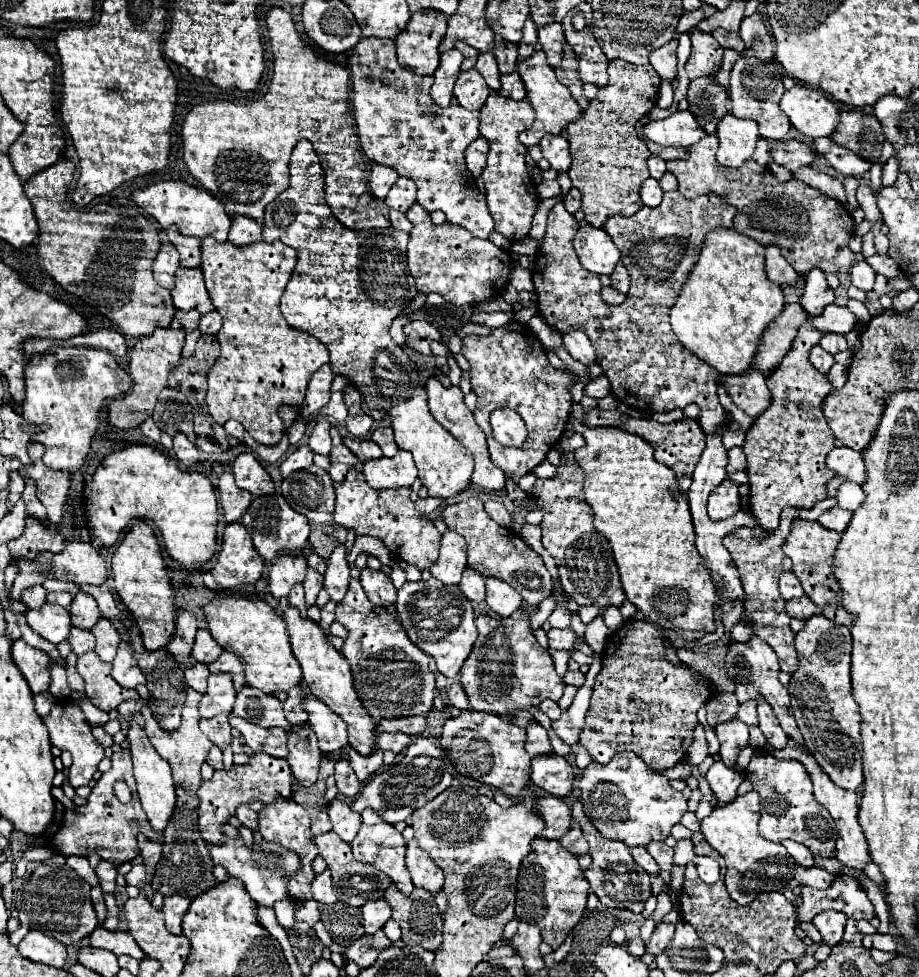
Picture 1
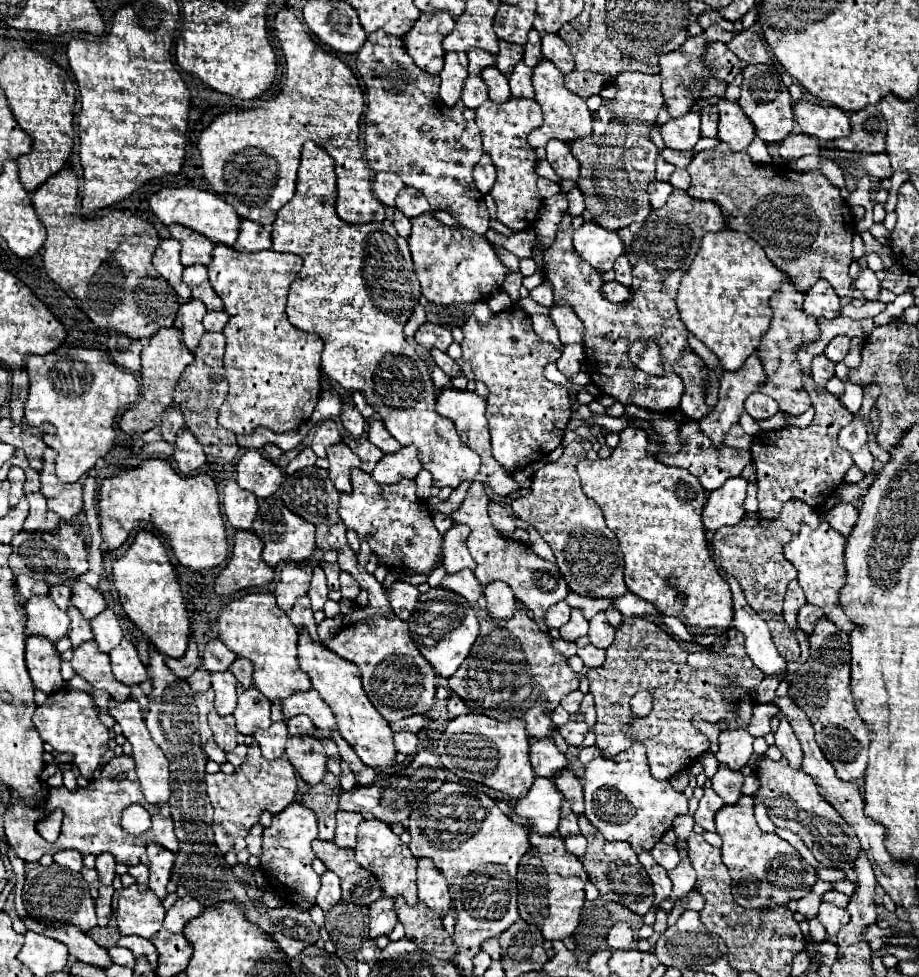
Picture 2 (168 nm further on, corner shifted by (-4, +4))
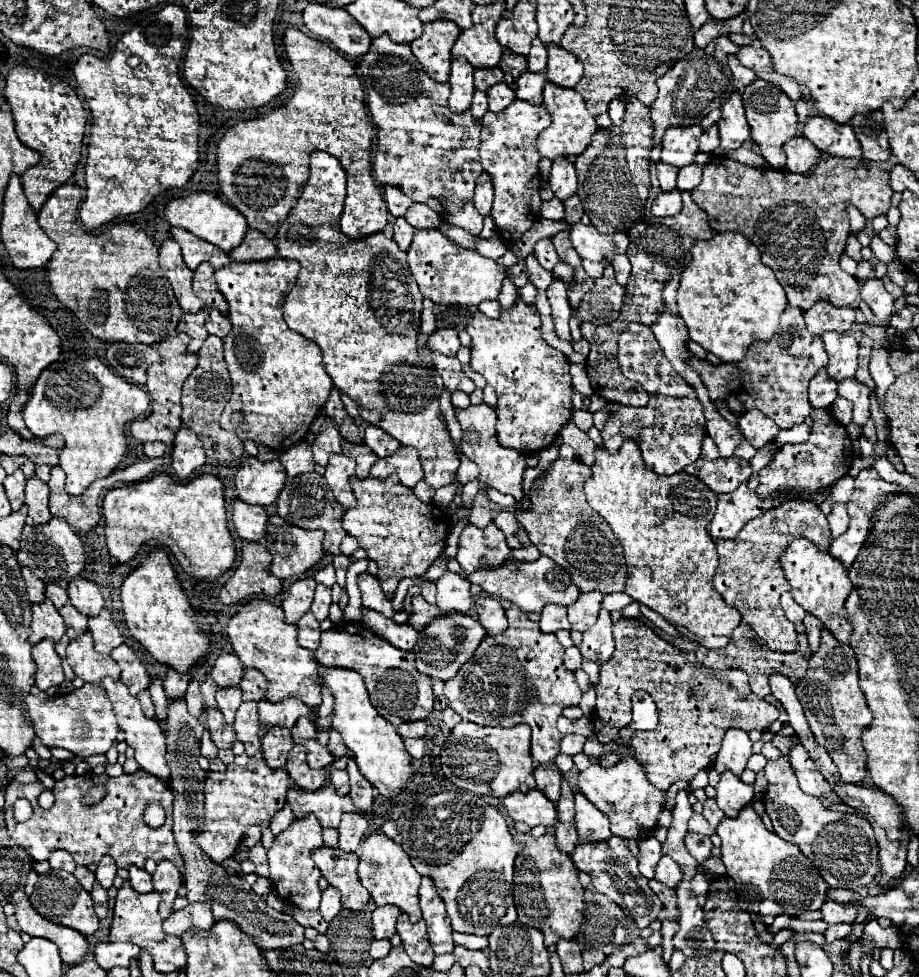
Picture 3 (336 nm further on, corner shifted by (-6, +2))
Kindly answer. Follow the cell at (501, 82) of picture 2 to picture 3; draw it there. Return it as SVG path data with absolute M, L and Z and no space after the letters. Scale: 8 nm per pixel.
M500 82L498 86L492 86L486 94L488 94L488 110L490 112L502 112L516 98L514 90L510 90L504 82Z

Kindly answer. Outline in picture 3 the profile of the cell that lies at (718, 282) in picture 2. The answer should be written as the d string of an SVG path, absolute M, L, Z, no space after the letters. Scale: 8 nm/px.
M718 232L710 240L694 242L690 262L686 264L676 292L678 312L688 326L688 334L706 352L716 354L722 362L738 362L744 358L748 346L756 340L770 340L778 328L780 314L788 306L782 284L774 272L762 264L758 248L740 232Z

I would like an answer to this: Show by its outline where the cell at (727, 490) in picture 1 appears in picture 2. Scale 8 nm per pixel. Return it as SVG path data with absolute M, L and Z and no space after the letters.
M742 476L728 478L724 486L710 492L702 512L702 520L708 530L714 532L726 524L732 526L746 514L742 506L746 498L746 484L748 482Z

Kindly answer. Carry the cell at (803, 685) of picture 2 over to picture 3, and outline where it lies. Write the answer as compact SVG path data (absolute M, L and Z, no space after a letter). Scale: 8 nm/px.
M824 628L818 654L810 658L810 668L806 672L806 678L796 688L796 694L804 706L804 716L814 732L816 742L830 752L830 758L840 770L840 778L852 784L864 782L868 768L866 752L862 746L862 730L870 726L872 712L858 686L858 664L854 650L836 642L830 630Z

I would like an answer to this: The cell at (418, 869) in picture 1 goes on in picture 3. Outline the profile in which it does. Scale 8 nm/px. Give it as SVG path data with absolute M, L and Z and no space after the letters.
M422 878L420 884L420 910L422 910L422 920L428 926L428 940L432 944L434 954L444 954L450 952L452 948L452 926L450 918L446 914L444 902L438 898L438 892L434 890L434 882L430 878Z

